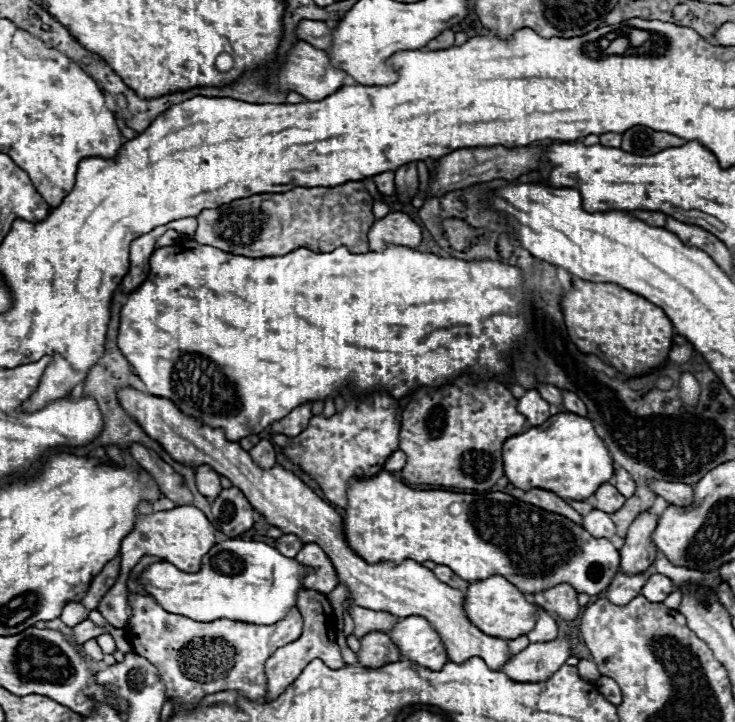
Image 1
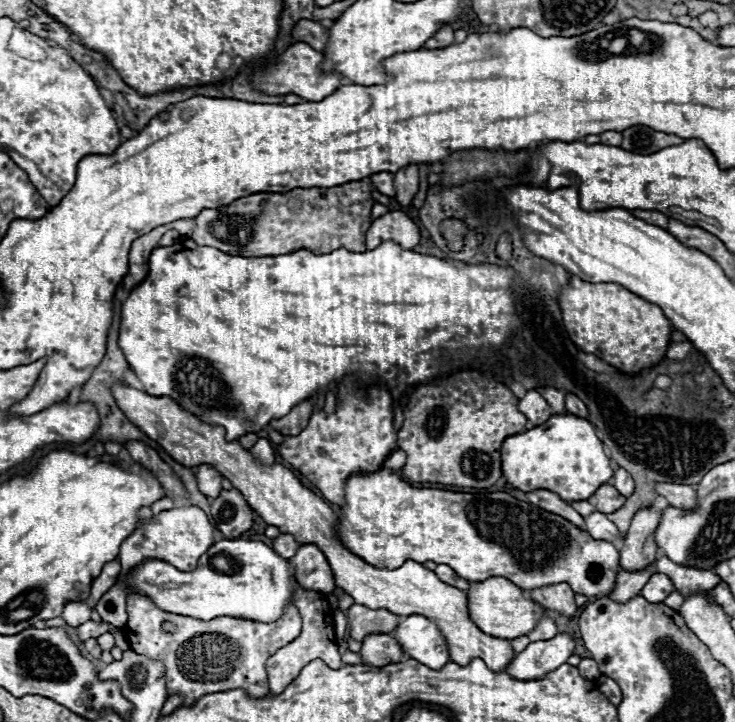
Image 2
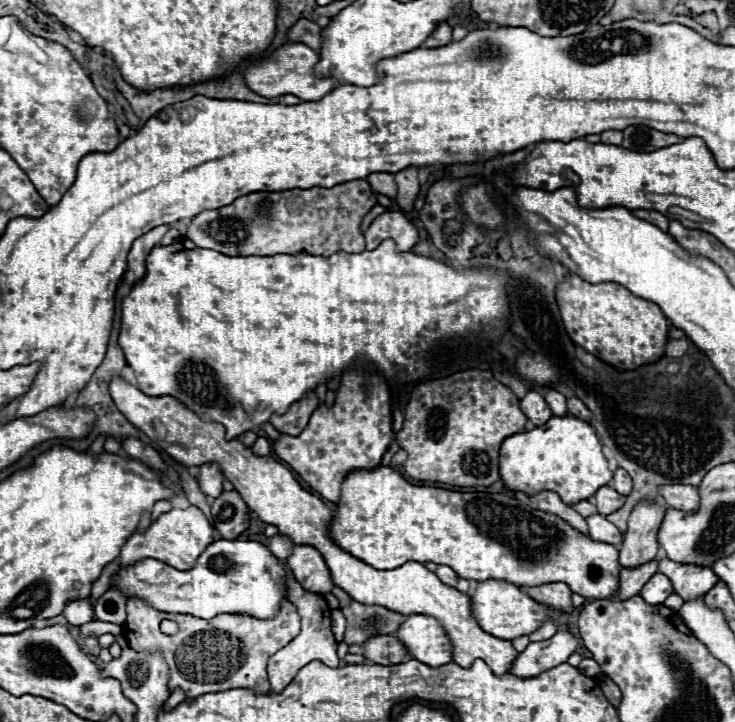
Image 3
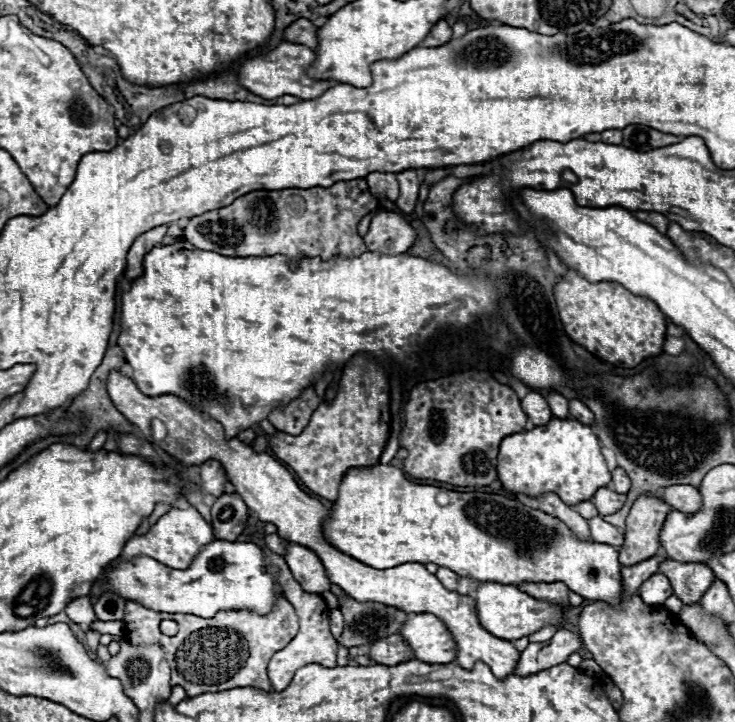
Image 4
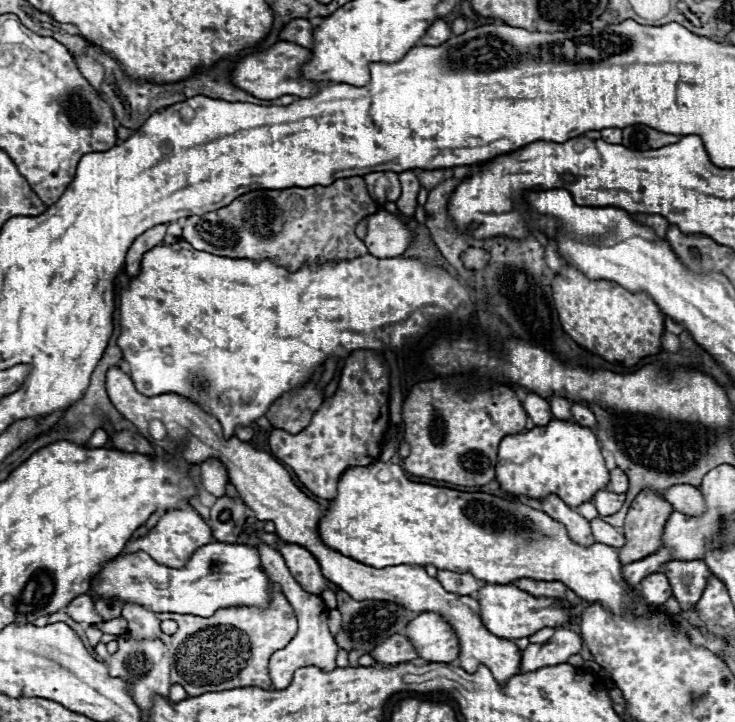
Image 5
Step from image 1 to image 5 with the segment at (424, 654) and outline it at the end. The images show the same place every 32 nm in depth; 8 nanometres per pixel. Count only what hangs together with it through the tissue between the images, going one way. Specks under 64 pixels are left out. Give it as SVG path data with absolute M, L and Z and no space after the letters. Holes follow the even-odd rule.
M422 612L420 616L416 616L408 626L406 626L406 636L412 640L412 644L416 646L420 658L428 660L428 662L452 662L458 658L460 654L460 642L456 632L450 628L450 624L436 612Z

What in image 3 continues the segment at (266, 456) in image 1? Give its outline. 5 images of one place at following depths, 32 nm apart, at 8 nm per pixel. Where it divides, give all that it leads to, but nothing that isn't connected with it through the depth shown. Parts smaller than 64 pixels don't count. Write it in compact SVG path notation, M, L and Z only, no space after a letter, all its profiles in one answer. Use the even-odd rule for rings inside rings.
M260 436L260 438L254 442L252 452L254 452L254 454L258 454L258 456L272 456L270 440L268 440L268 438L264 438L264 436Z

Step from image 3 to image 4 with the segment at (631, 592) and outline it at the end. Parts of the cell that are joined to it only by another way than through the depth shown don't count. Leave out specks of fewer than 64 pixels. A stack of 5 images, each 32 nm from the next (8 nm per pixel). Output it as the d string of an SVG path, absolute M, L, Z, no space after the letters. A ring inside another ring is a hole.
M656 554L656 556L648 558L648 560L642 560L642 562L634 564L634 566L624 566L624 568L622 568L624 594L626 594L626 596L636 594L638 588L640 588L640 584L642 584L646 578L650 578L652 574L656 574L660 562L664 562L664 560L668 560L666 554Z

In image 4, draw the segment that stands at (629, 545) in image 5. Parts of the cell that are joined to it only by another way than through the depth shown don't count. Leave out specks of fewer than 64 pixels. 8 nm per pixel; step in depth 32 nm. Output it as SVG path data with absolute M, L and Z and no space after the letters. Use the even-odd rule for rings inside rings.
M642 494L626 518L626 542L620 548L620 564L632 566L654 556L660 548L660 530L672 508L656 496Z

